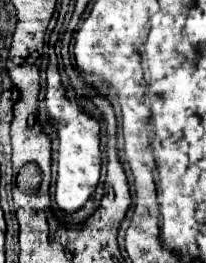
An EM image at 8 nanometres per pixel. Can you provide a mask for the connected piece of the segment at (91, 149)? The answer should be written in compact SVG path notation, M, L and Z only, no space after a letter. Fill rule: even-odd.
M49 75L45 103L47 103L47 113L55 121L57 135L59 135L59 177L57 177L57 185L55 185L55 201L63 211L73 213L83 207L83 203L93 195L93 191L99 183L99 175L101 175L99 133L101 133L101 127L95 117L91 117L77 103L69 101L65 97L65 89L61 85L59 75L55 75L55 77Z

